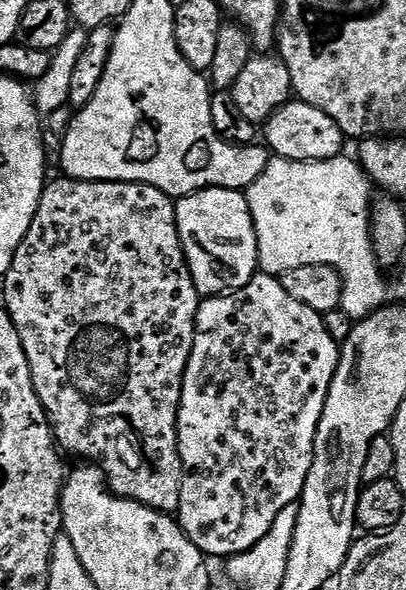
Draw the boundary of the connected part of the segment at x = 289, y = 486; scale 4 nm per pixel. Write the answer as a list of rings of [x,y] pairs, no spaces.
[[[259,273],[255,275],[251,283],[244,285],[238,291],[225,295],[212,295],[199,302],[194,330],[194,348],[184,373],[184,385],[178,410],[178,452],[184,474],[182,496],[176,518],[182,526],[182,532],[190,538],[192,545],[200,548],[203,555],[229,557],[252,549],[265,537],[268,529],[272,529],[280,509],[301,500],[302,490],[308,481],[308,473],[312,469],[316,429],[324,413],[324,405],[328,401],[328,389],[332,385],[332,377],[338,368],[339,354],[340,345],[332,337],[332,333],[328,333],[323,312],[308,309],[308,305],[296,301],[296,297],[292,297],[292,293],[284,289],[279,276]]]

